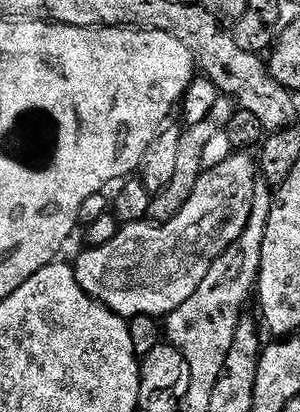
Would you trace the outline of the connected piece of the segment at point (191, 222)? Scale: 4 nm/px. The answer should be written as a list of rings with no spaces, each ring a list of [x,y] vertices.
[[[233,152],[224,163],[213,169],[205,169],[201,173],[190,199],[174,215],[174,219],[153,223],[151,220],[135,221],[124,225],[110,239],[110,243],[102,243],[97,249],[85,248],[84,254],[74,261],[76,278],[95,301],[101,301],[110,311],[118,316],[131,319],[138,315],[146,315],[157,319],[167,318],[174,312],[198,287],[202,287],[202,279],[206,279],[216,268],[216,262],[227,249],[231,249],[248,233],[248,220],[254,207],[256,186],[258,184],[258,161],[251,152]]]

